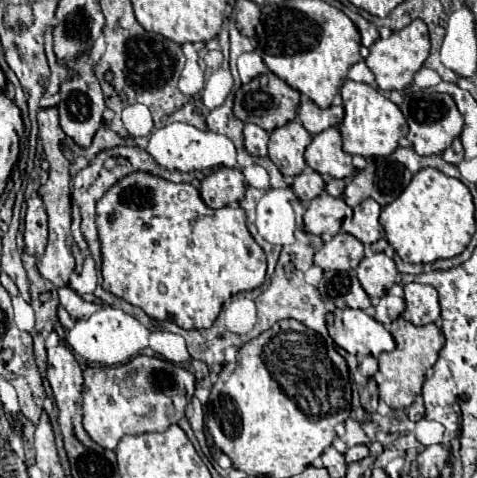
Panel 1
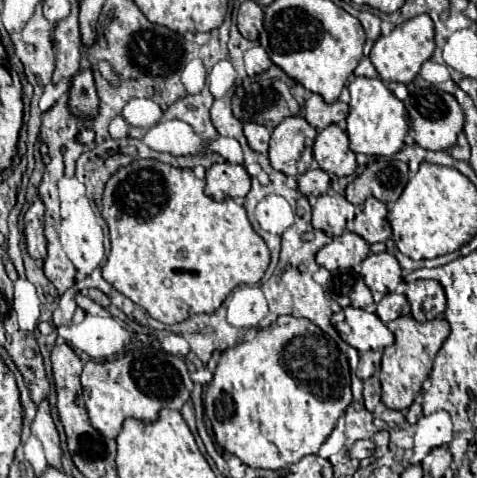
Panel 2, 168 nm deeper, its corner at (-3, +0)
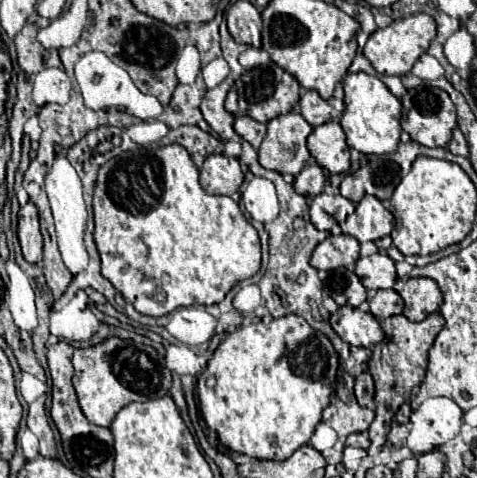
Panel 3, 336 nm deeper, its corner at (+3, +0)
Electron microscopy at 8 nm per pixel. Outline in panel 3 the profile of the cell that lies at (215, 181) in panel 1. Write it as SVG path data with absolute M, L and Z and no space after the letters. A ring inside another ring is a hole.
M210 155L200 167L200 185L210 195L232 195L240 189L244 173L238 159Z

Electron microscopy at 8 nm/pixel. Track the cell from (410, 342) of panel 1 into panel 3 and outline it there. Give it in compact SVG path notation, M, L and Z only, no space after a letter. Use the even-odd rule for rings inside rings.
M432 313L424 321L414 323L414 321L408 321L404 315L392 315L388 319L382 319L380 325L382 325L386 337L380 345L376 345L372 349L372 357L368 361L370 375L374 377L374 383L376 383L376 393L374 393L376 419L372 421L372 425L368 429L368 435L372 441L368 455L376 455L382 451L382 447L386 443L386 435L390 431L390 423L392 423L398 407L404 403L404 395L414 385L420 385L420 381L424 379L426 363L428 363L428 349L432 347L436 335L442 331L444 317L440 313Z

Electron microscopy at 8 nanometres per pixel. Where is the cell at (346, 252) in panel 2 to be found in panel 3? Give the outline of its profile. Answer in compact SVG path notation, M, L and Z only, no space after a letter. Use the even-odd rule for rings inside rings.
M328 235L322 243L316 245L312 257L310 257L310 265L316 269L324 269L324 271L332 271L338 267L348 267L352 263L356 263L356 259L360 257L358 253L358 241L350 235Z

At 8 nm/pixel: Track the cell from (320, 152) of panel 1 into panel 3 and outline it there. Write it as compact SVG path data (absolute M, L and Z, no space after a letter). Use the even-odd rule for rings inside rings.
M338 121L316 127L308 137L308 149L328 173L346 173L350 169L350 147Z

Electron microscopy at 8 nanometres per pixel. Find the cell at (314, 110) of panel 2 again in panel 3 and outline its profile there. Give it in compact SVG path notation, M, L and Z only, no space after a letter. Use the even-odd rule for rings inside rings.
M304 91L298 103L298 109L312 127L318 127L334 119L338 121L344 113L344 103L342 99L336 99L336 97L324 101L316 91Z

